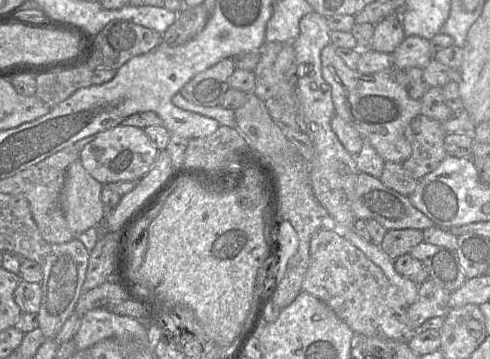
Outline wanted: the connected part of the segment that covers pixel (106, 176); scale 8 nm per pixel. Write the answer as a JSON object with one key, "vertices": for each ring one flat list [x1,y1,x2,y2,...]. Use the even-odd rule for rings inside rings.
{"vertices":[[118,125,98,133,95,139,79,152,79,160,89,175,106,185,120,181,139,181,152,167,158,151,143,129]]}

